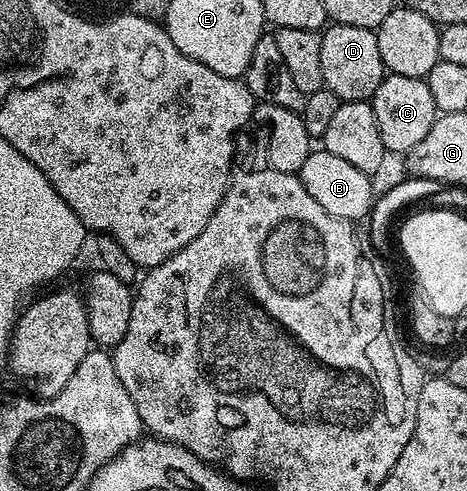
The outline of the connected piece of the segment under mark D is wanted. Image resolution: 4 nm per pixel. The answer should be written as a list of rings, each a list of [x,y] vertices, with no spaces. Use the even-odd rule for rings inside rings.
[[[330,24],[321,31],[321,36],[320,68],[324,71],[325,89],[332,91],[339,100],[344,102],[369,102],[388,73],[384,60],[380,60],[377,33],[368,28],[356,28],[352,24]]]

